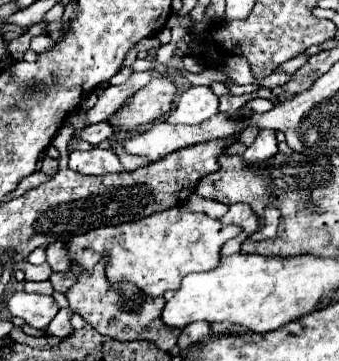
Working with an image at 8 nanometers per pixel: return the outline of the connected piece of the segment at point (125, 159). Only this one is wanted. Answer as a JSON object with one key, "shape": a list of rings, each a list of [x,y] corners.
{"shape":[[[117,153],[121,165],[125,167],[125,171],[135,171],[139,167],[145,167],[145,165],[151,165],[151,161],[145,161],[145,157],[133,157],[131,153]]]}

